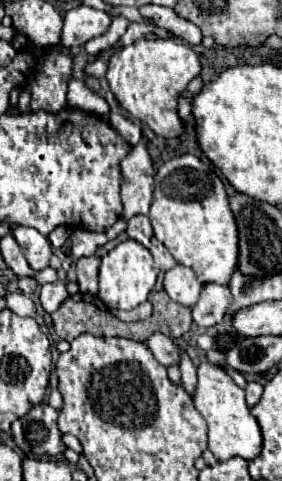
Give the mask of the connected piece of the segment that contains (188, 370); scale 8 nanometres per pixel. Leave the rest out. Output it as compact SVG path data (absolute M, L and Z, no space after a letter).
M177 346L177 350L181 354L181 362L179 362L179 366L181 366L181 380L185 382L185 390L189 394L193 394L193 388L197 386L197 368L193 366L191 358L187 356L187 352L181 346Z

